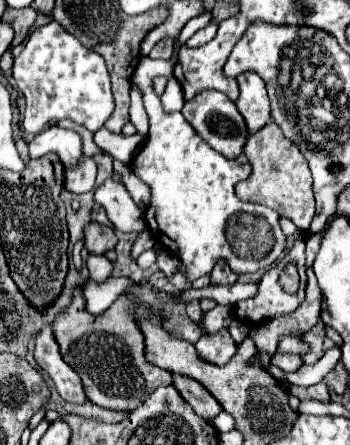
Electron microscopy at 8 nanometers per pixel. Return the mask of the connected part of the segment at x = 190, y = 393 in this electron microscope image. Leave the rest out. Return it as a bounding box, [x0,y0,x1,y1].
[173,376,221,420]

